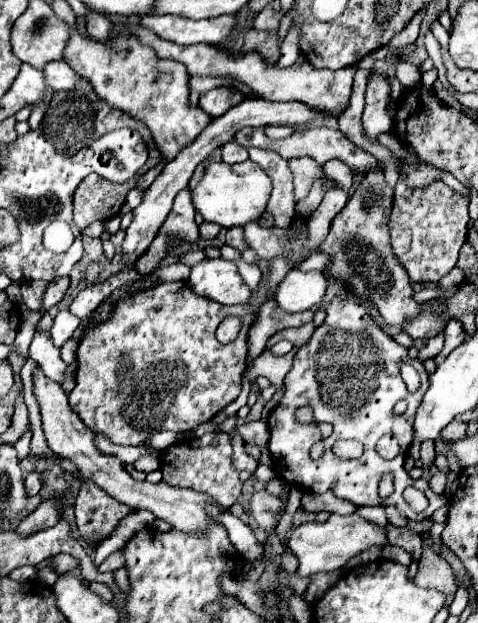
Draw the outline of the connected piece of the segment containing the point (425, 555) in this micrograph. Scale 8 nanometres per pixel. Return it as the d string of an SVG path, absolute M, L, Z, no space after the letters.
M430 545L422 547L422 557L418 559L418 572L414 577L416 585L422 588L434 588L448 593L448 603L446 607L452 603L454 599L454 579L452 579L452 569L450 565L432 551Z

